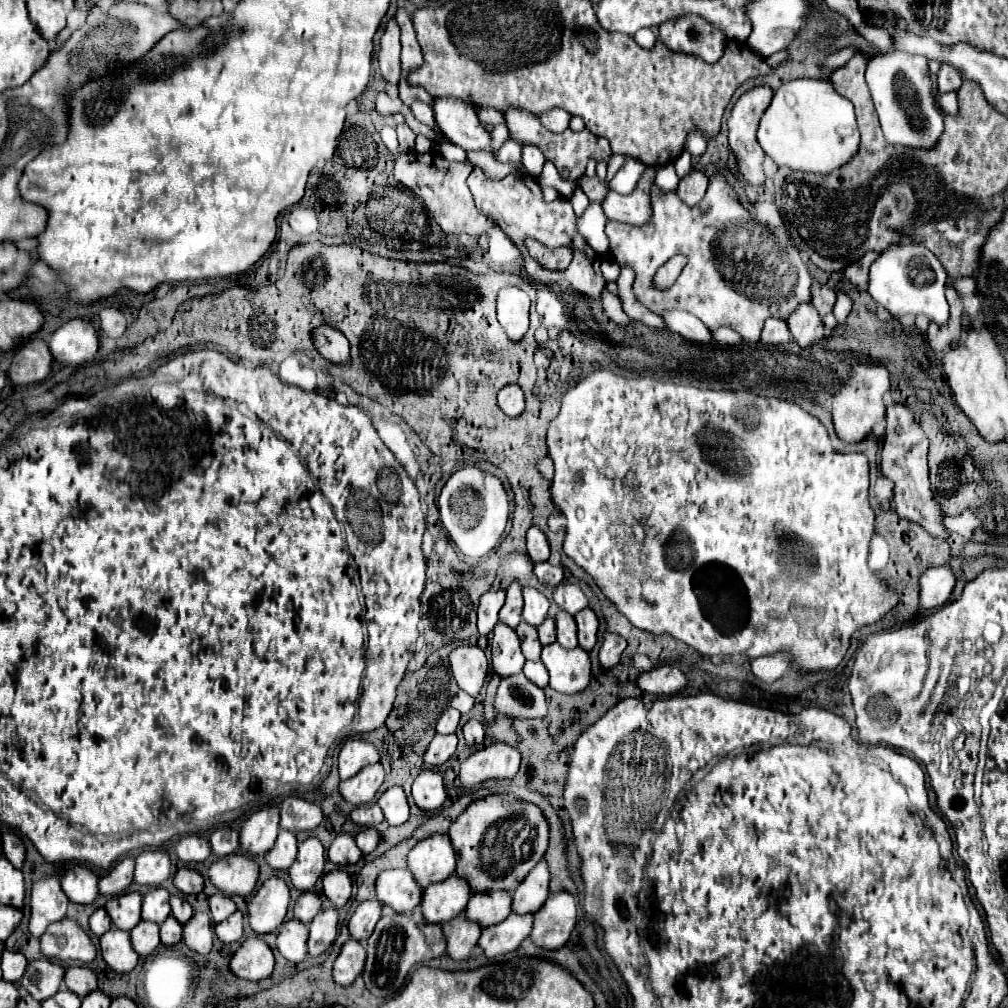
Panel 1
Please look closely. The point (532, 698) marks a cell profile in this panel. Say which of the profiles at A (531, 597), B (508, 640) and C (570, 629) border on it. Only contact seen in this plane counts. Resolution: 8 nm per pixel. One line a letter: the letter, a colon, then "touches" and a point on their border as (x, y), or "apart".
A: apart
B: touches (512, 674)
C: apart

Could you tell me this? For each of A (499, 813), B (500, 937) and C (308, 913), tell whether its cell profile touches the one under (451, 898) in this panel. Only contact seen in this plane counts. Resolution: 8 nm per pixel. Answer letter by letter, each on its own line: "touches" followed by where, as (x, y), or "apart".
A: touches (464, 881)
B: apart
C: apart

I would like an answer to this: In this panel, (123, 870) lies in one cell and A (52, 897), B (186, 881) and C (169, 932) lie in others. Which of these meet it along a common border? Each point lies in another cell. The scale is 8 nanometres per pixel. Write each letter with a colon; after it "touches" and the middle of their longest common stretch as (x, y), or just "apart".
A: apart
B: apart
C: apart

